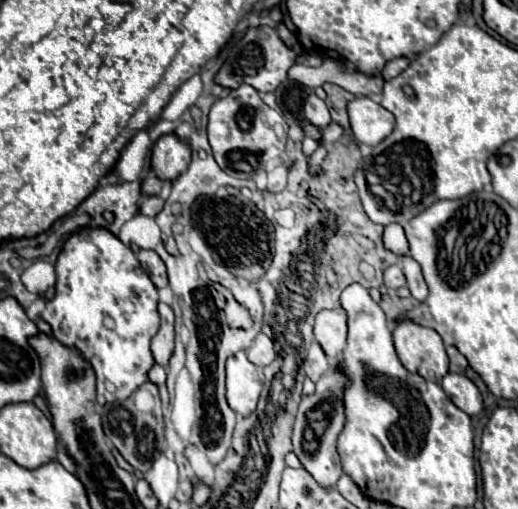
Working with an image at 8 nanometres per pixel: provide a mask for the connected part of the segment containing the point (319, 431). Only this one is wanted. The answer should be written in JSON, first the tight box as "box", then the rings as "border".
{"box":[292,368,346,488],"border":[[[334,368],[328,370],[316,382],[316,392],[312,396],[302,398],[294,424],[294,436],[292,436],[294,454],[298,456],[302,468],[306,468],[306,472],[310,472],[310,476],[318,484],[322,484],[322,488],[334,488],[342,476],[342,468],[336,452],[336,436],[344,426],[344,406],[342,406],[344,384],[346,378],[340,372],[336,372]]]}

